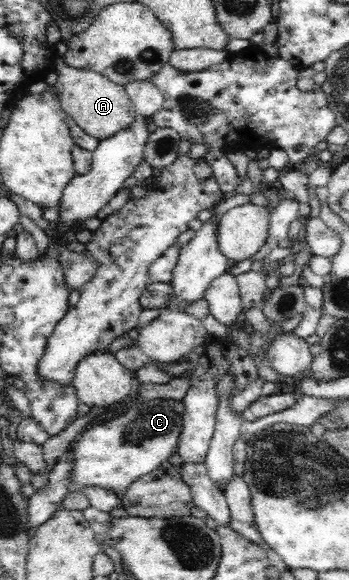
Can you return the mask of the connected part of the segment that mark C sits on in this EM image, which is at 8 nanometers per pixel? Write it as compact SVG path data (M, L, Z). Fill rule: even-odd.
M154 398L137 404L124 415L84 430L76 436L76 444L70 448L72 474L68 492L81 493L84 487L98 486L114 491L122 499L130 484L156 470L176 452L184 412L180 400Z

